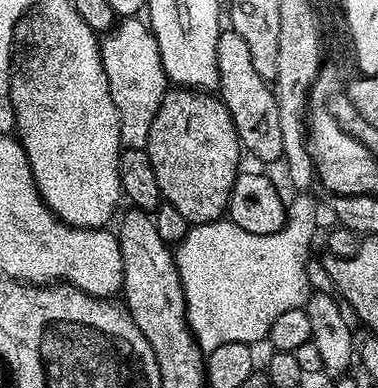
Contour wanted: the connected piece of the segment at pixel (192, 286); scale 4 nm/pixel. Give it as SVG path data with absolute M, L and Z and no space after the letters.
M222 219L212 221L206 225L193 225L189 233L176 246L175 256L177 258L177 270L179 279L183 283L183 295L185 296L185 313L189 316L189 325L193 330L193 336L197 338L197 345L200 346L202 354L209 354L215 351L223 343L243 343L244 345L253 345L257 341L264 342L269 336L271 325L283 311L302 308L310 299L311 288L309 289L309 249L314 244L314 240L309 238L309 225L301 225L301 221L293 221L293 225L285 222L284 229L275 231L271 235L251 235L251 231L243 231L234 221Z

